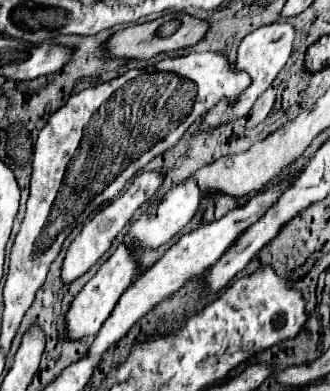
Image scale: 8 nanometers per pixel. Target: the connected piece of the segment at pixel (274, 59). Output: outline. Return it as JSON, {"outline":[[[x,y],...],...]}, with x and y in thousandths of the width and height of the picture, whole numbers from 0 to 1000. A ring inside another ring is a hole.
{"outline":[[[833,51],[821,61],[797,61],[785,72],[773,72],[761,87],[748,87],[730,113],[724,113],[724,128],[718,128],[718,174],[724,179],[742,179],[748,189],[761,189],[767,210],[761,220],[730,240],[724,261],[694,276],[682,256],[664,261],[664,271],[652,271],[621,302],[615,302],[615,317],[609,317],[609,332],[639,332],[639,327],[658,327],[658,322],[676,322],[676,317],[700,317],[706,307],[730,302],[730,297],[748,297],[773,266],[773,256],[821,220],[821,210],[833,205],[833,194],[852,184],[852,174],[870,164],[882,133],[888,133],[888,102],[894,102],[894,66],[876,56],[876,51]]]}

